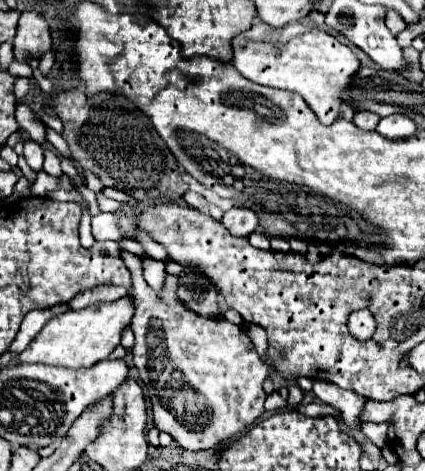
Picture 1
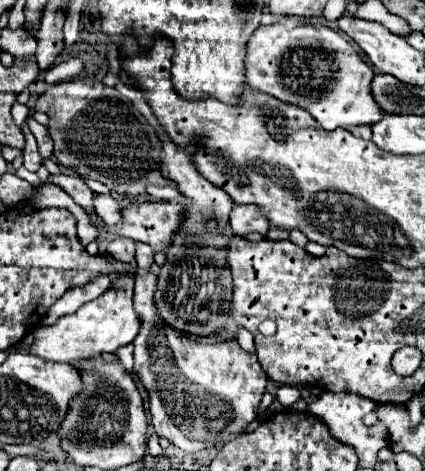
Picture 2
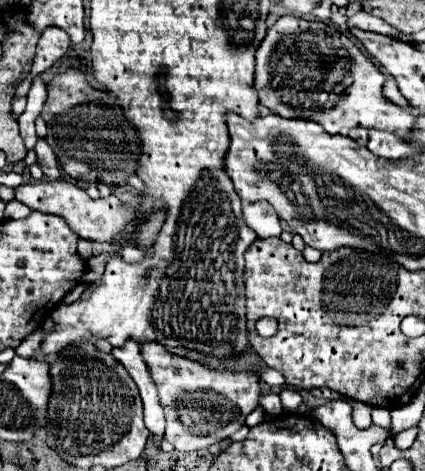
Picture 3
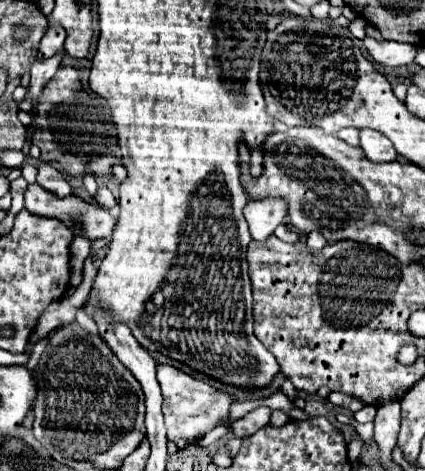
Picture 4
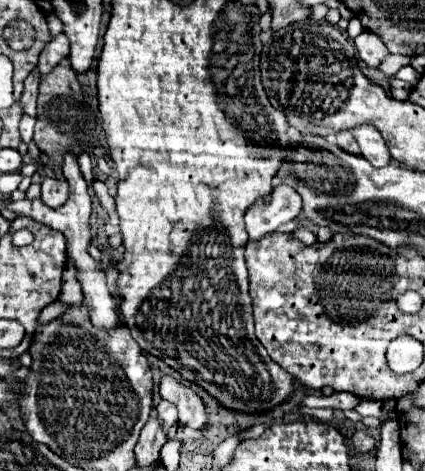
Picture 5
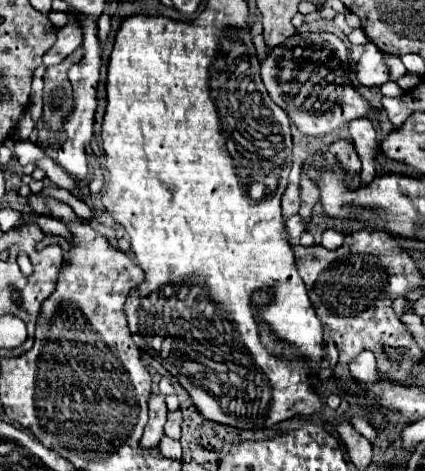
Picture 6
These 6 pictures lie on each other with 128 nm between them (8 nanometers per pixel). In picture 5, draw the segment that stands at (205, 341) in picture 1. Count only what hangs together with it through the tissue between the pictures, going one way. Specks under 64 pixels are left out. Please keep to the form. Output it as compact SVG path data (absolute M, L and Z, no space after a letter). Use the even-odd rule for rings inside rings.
M164 376L160 380L160 396L178 408L178 422L182 426L198 430L206 424L206 404L190 386L178 382L172 376Z

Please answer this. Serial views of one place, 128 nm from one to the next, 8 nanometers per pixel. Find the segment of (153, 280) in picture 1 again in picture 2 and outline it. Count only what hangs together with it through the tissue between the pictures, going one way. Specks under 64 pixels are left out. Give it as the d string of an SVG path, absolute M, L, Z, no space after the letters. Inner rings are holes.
M100 194L100 196L96 196L94 198L94 208L96 208L96 212L98 212L98 216L102 216L104 220L106 220L106 224L110 226L110 224L118 224L118 220L120 220L120 204L118 204L118 200L114 200L110 194ZM134 242L134 244L136 244L136 264L138 264L138 268L148 270L154 264L154 250L144 242Z

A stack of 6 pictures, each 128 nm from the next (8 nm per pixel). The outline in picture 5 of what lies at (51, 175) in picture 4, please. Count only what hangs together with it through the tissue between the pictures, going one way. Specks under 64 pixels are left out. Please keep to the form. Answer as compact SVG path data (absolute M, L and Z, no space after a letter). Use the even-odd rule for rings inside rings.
M44 178L42 180L42 202L46 206L60 206L68 200L68 182L58 180L58 178Z

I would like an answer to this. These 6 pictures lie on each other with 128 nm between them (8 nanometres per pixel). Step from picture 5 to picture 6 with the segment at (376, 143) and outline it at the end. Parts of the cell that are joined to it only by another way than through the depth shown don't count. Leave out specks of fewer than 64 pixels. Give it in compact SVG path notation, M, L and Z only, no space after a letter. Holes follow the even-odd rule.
M360 118L360 120L350 122L350 136L352 136L356 152L362 160L360 176L364 182L368 182L368 180L372 180L372 176L376 176L376 158L380 154L378 130L374 128L374 124L370 120Z

